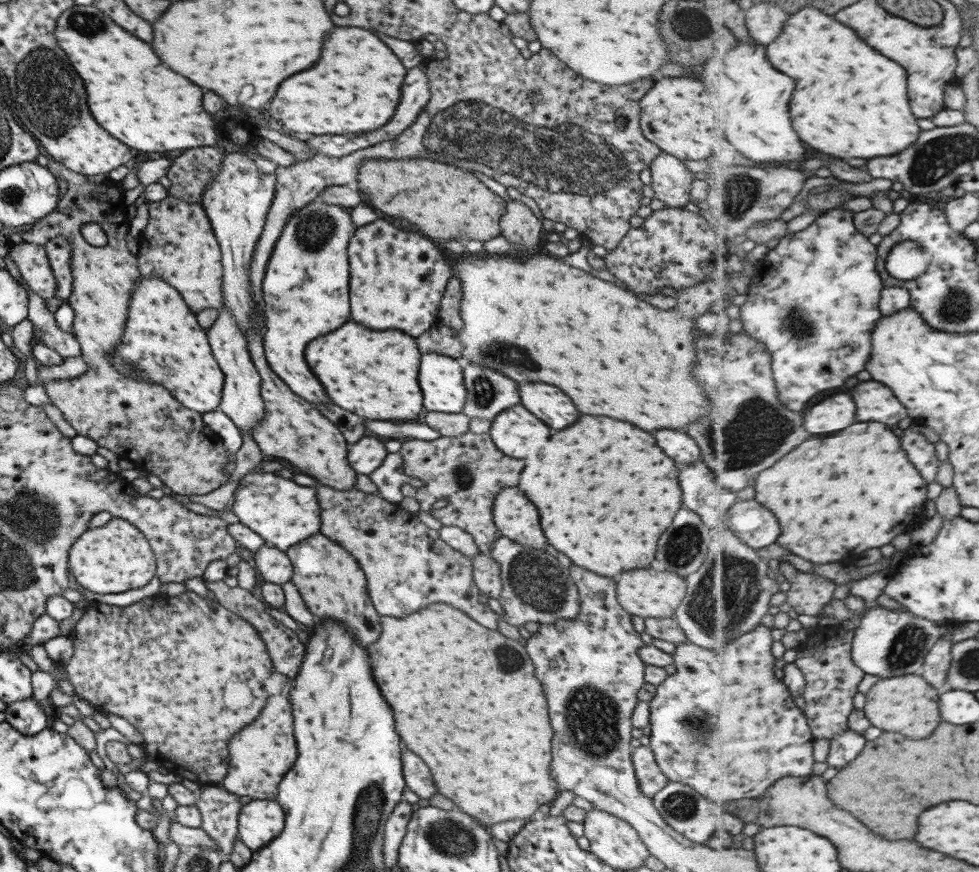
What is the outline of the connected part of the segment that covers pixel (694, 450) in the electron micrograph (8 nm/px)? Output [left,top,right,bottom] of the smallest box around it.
[654,430,700,468]

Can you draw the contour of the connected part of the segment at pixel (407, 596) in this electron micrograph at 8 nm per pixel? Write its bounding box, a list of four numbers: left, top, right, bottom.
[316,485,502,630]

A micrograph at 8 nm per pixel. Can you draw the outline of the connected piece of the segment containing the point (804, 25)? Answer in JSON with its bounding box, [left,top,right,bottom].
[768,7,924,158]

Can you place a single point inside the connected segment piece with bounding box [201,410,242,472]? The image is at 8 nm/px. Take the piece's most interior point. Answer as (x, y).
(219, 422)

